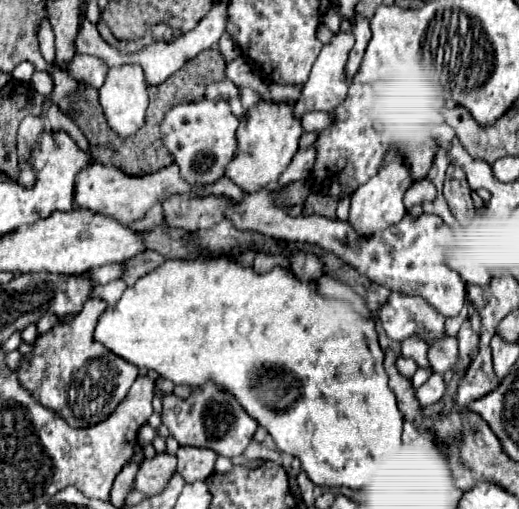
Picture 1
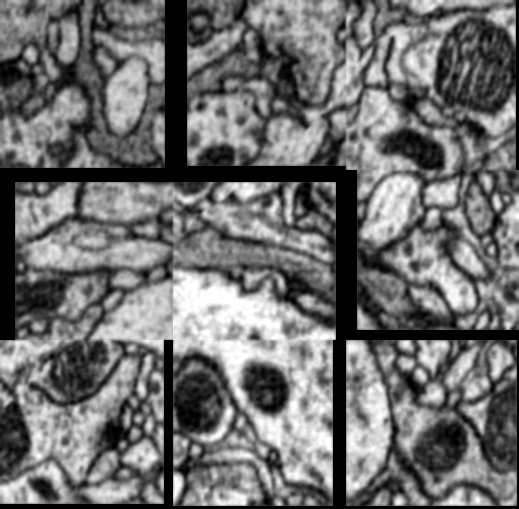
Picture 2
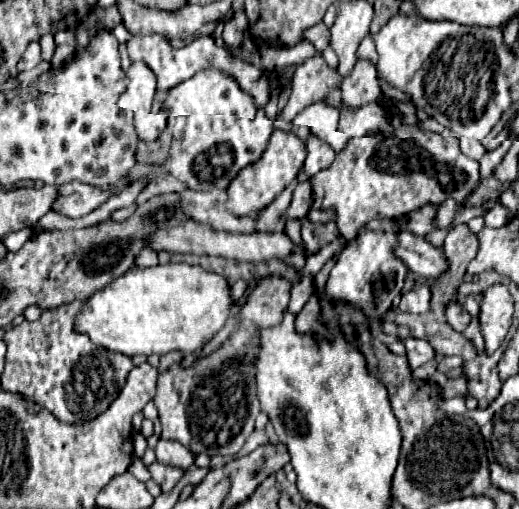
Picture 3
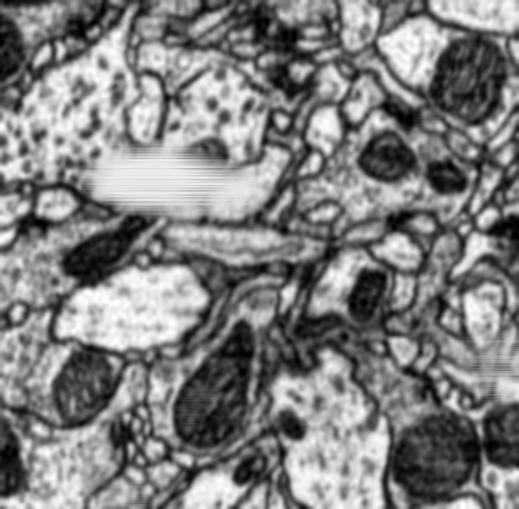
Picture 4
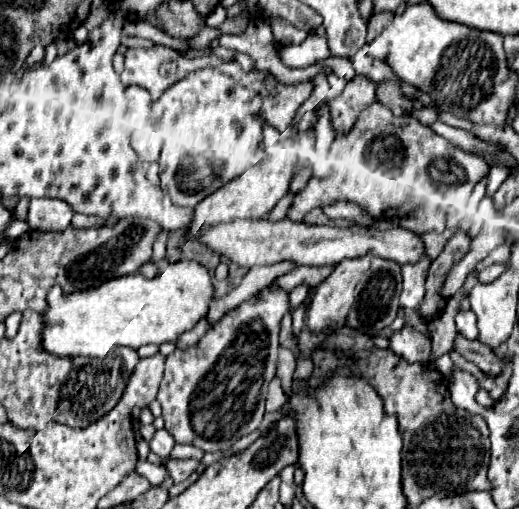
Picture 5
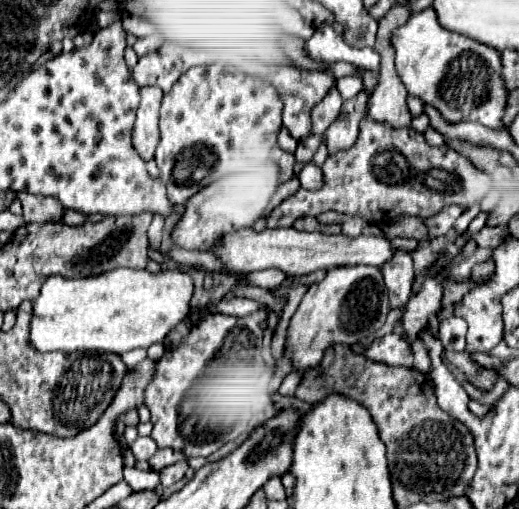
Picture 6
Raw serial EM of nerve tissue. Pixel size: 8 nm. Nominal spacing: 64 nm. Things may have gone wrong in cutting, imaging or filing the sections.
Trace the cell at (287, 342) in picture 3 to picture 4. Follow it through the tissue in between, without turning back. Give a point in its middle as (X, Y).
(335, 447)

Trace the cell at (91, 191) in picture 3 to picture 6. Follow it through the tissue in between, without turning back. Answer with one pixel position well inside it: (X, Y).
(37, 209)

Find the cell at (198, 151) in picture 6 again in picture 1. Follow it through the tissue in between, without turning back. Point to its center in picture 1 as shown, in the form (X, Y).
(201, 137)

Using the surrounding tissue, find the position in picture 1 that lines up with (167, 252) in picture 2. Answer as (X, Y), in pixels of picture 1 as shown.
(159, 243)

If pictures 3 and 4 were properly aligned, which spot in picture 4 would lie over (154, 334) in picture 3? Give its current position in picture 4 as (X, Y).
(145, 333)

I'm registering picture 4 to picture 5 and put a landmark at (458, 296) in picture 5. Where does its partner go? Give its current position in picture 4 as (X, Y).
(445, 301)

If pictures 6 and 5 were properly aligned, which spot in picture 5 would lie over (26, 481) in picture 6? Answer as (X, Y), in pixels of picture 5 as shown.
(39, 476)

